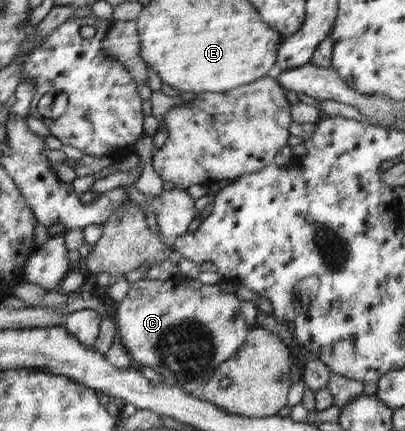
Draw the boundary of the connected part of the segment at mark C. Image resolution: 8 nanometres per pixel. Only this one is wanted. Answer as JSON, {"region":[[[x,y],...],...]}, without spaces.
{"region":[[[176,274],[168,280],[148,277],[130,283],[127,296],[115,310],[117,339],[130,352],[136,367],[150,367],[163,377],[169,387],[181,387],[193,397],[201,397],[203,387],[212,378],[216,368],[232,358],[249,336],[249,324],[241,314],[241,300],[234,293],[223,292],[219,285],[203,284],[198,278]]]}

